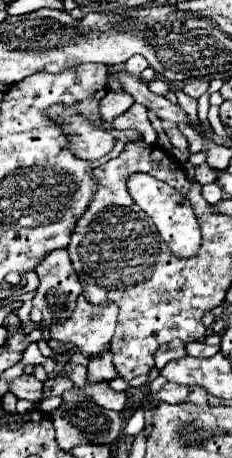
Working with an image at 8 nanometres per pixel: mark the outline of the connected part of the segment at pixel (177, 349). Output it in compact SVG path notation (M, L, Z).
M176 340L176 342L168 342L168 344L164 344L164 346L160 346L160 348L156 350L156 356L154 356L154 360L156 360L156 368L162 370L170 360L184 358L184 356L186 356L186 350L184 350L184 344L182 344L180 340Z

